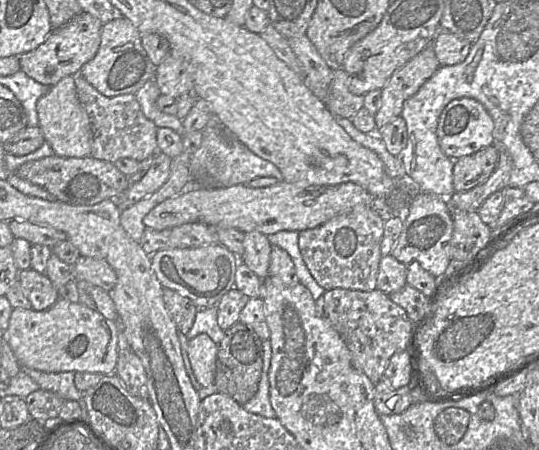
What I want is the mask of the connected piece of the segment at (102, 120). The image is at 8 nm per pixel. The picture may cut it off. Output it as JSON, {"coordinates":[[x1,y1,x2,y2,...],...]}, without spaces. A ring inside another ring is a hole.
{"coordinates":[[80,72,72,76,78,99,90,118,92,132,90,157,111,163,121,158,141,162,157,153,158,127,146,118,134,94,106,97,90,85]]}

